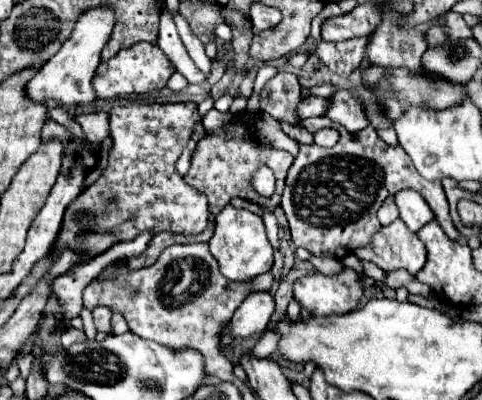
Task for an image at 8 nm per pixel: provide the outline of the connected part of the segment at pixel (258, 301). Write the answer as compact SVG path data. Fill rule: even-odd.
M255 292L247 296L245 302L235 310L233 318L223 324L221 336L231 334L231 338L241 338L263 332L273 310L275 310L273 296L269 292Z

